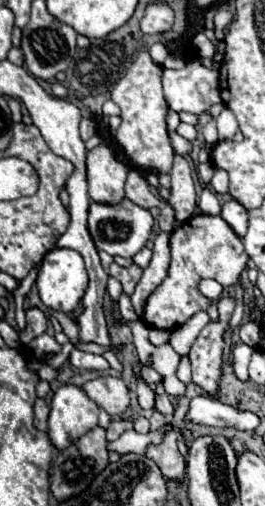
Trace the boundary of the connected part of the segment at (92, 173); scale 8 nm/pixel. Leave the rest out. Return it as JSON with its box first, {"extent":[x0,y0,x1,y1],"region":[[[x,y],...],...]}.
{"extent":[87,144,127,204],"region":[[[99,144],[93,150],[87,152],[87,184],[89,184],[89,196],[95,202],[107,202],[107,204],[117,204],[125,196],[125,178],[127,178],[127,166],[121,164],[111,148],[107,144]]]}

